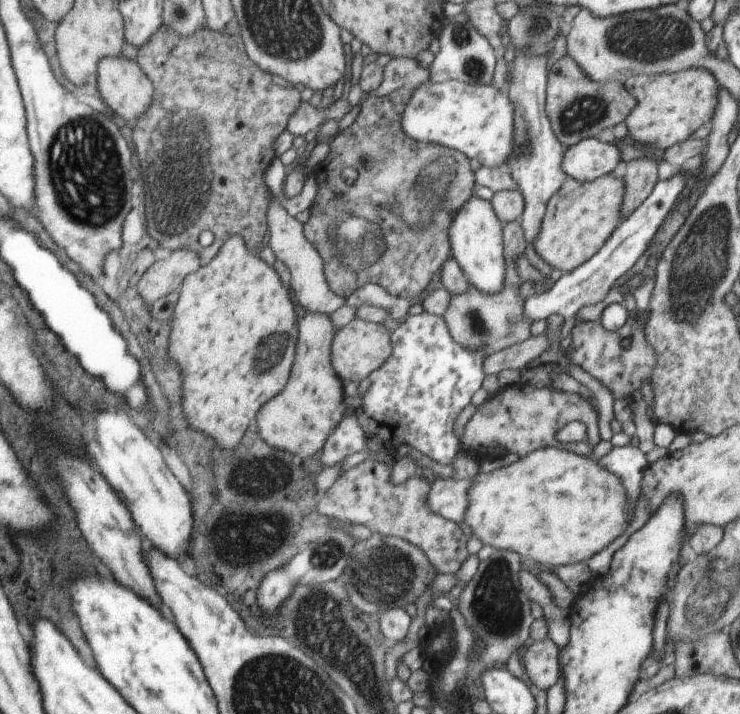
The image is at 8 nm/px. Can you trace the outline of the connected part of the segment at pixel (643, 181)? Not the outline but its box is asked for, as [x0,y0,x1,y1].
[622,155,657,217]

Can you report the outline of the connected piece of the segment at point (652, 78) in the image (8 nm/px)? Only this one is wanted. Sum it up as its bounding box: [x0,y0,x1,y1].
[624,67,719,150]

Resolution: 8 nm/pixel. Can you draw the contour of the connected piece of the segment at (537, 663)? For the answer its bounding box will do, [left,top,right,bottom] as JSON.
[521,638,558,690]

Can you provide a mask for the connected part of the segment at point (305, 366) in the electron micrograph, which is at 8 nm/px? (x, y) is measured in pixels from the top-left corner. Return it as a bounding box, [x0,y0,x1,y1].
[256,312,348,458]

